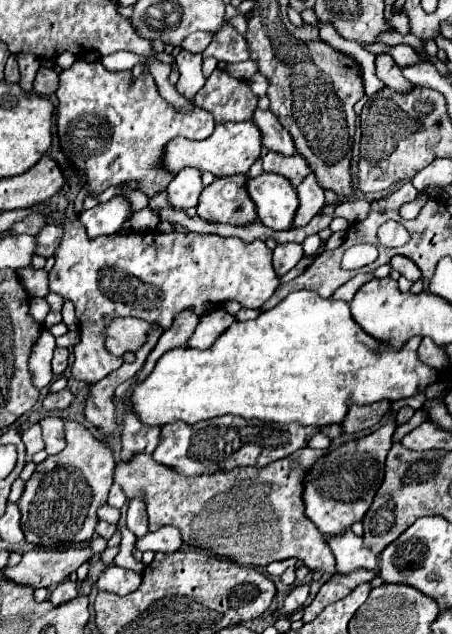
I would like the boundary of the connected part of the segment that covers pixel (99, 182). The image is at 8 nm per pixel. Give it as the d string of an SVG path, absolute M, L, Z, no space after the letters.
M76 61L60 73L58 83L58 137L74 167L90 185L90 195L124 181L136 181L148 197L166 189L174 175L162 167L164 145L182 136L206 139L212 135L214 117L196 107L192 113L176 111L164 101L150 73L132 81L130 71L108 71L100 61Z

